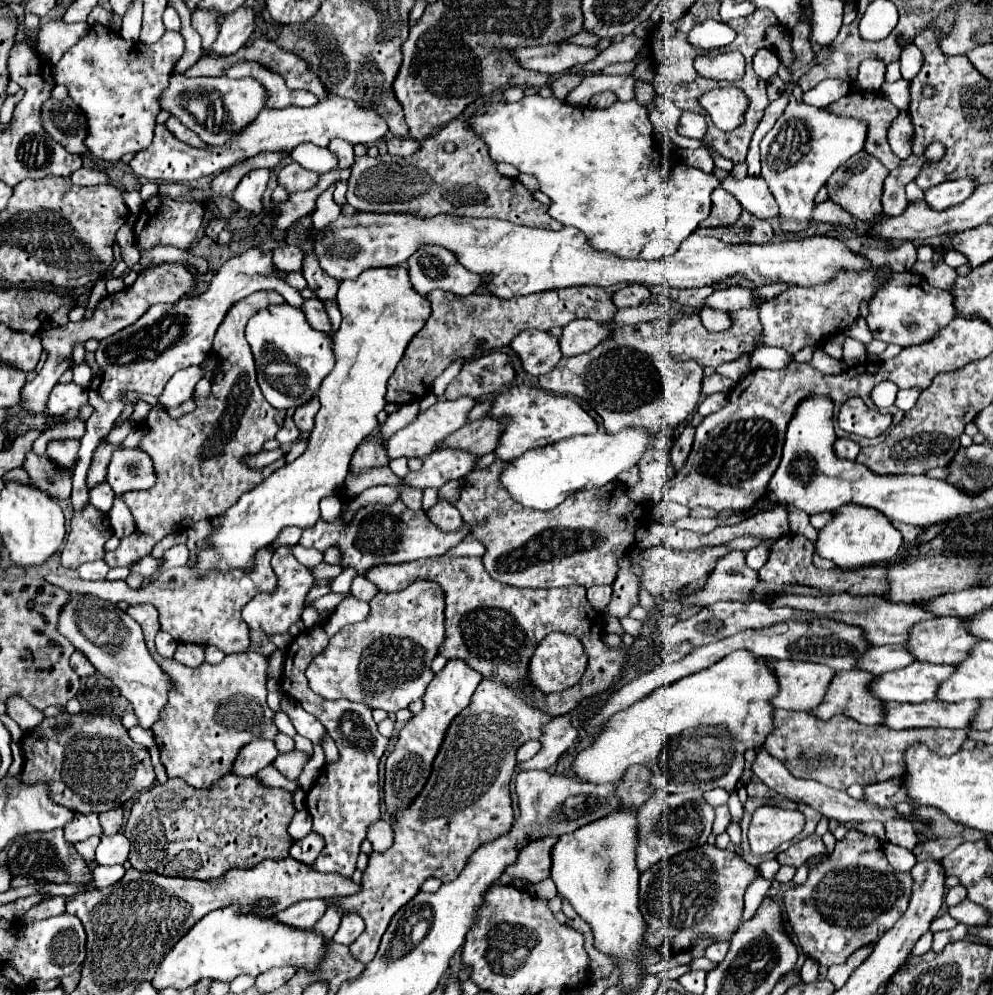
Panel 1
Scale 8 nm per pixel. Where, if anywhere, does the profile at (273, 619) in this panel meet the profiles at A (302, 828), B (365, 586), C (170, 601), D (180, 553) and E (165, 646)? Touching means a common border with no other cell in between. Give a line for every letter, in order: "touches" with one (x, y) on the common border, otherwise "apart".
A: apart
B: apart
C: touches (260, 592)
D: apart
E: apart

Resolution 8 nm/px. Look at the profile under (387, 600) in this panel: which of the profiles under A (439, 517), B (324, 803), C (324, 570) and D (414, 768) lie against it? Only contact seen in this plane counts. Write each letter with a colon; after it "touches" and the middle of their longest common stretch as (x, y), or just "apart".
A: apart
B: touches (321, 652)
C: apart
D: touches (426, 686)

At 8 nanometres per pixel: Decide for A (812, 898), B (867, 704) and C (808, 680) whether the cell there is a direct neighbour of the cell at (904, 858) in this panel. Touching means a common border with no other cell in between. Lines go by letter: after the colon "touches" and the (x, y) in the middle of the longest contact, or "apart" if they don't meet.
A: touches (889, 863)
B: apart
C: apart

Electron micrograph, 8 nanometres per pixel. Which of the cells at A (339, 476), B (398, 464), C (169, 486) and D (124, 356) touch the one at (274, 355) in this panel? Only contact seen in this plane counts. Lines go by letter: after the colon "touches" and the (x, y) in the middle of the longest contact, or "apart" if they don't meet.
A: touches (332, 367)
B: apart
C: touches (254, 357)
D: touches (294, 305)

